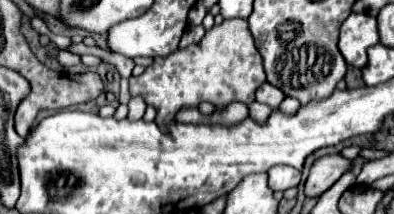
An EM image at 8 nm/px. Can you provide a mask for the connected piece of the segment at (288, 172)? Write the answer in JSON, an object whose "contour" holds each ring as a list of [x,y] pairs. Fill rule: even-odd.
{"contour":[[[272,167],[268,169],[268,185],[274,191],[286,191],[288,187],[296,187],[300,183],[300,171],[294,167]]]}

